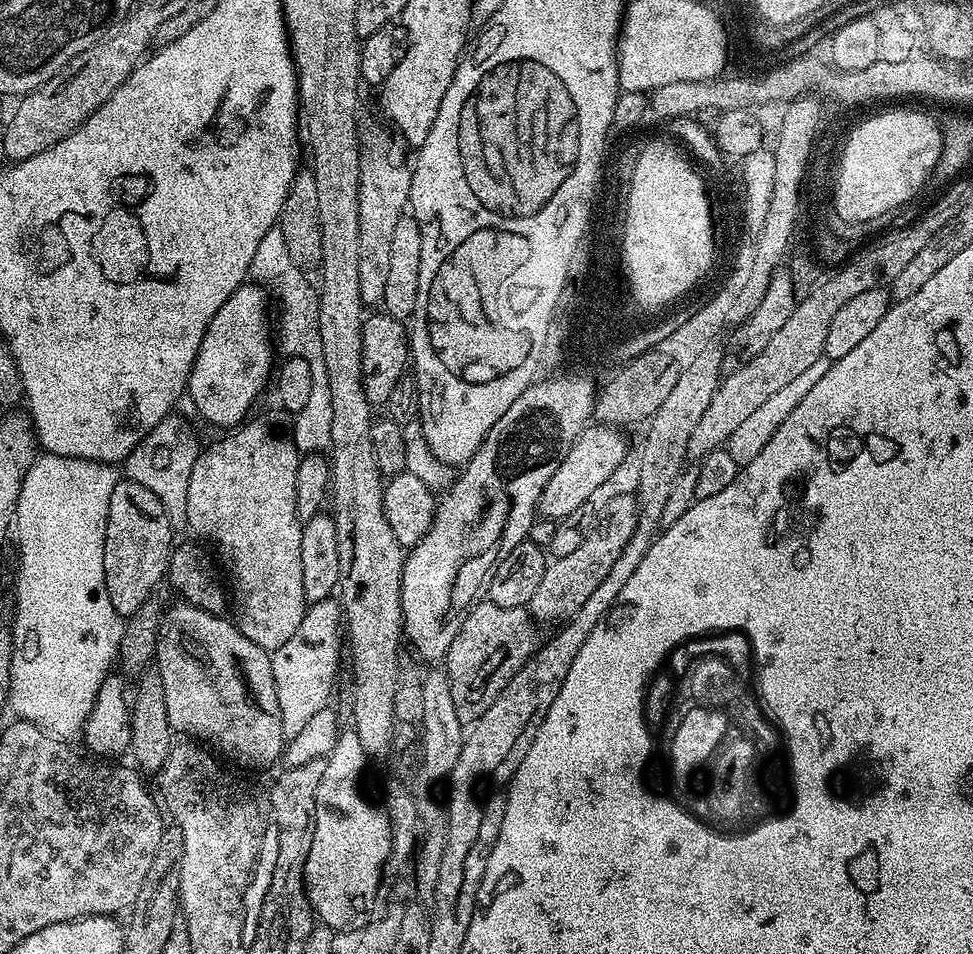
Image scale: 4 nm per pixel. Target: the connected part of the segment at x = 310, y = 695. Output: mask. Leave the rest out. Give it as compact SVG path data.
M332 596L323 599L322 602L311 604L305 609L302 622L299 623L298 629L294 630L293 637L270 654L272 676L281 716L281 728L285 739L289 740L297 736L316 712L320 712L329 705L329 698L338 672L340 652L342 656L342 625L343 608L339 601Z

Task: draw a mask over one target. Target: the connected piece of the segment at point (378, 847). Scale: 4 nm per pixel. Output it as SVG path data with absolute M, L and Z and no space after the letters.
M344 730L326 757L326 770L322 770L322 778L318 778L316 825L310 842L310 854L306 858L304 878L308 902L312 905L315 919L336 934L352 934L369 923L368 907L376 900L376 891L380 888L380 878L382 879L391 850L391 822L388 813L383 807L375 808L360 793L360 775L364 772L364 763L366 757L355 731Z

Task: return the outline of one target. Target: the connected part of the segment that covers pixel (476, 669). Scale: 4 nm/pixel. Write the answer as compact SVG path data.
M477 602L469 608L460 622L460 629L454 642L450 642L446 657L450 694L454 694L454 710L458 713L461 724L471 726L476 723L478 717L486 714L486 710L490 710L494 698L498 698L498 694L502 694L502 690L508 685L510 678L514 678L514 674L518 674L520 667L536 653L542 640L539 630L541 631L537 621L529 616L527 607L507 608L491 602Z

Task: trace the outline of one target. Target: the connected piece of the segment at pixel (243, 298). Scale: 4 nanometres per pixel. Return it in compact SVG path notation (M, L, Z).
M245 282L234 290L234 294L230 294L230 298L226 298L226 302L222 302L214 318L210 318L206 334L202 334L202 346L198 346L198 354L190 370L186 396L193 400L198 416L224 428L220 430L232 430L245 423L253 411L252 403L267 384L269 387L274 376L274 344L268 341L268 296L260 288L263 287L259 283Z

